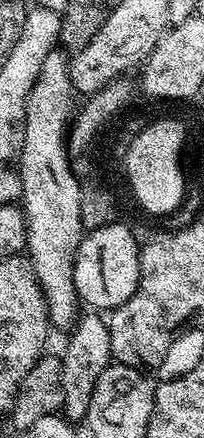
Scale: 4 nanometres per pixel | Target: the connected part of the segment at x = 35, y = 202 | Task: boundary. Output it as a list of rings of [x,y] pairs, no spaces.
[[[51,51],[40,67],[31,93],[27,95],[26,122],[17,147],[16,172],[21,181],[20,208],[26,215],[24,253],[32,271],[36,271],[36,279],[46,300],[46,315],[55,330],[69,330],[80,316],[80,302],[74,282],[74,256],[84,236],[80,219],[82,189],[78,185],[72,157],[66,154],[68,126],[75,112],[74,100],[76,94],[67,54]]]

